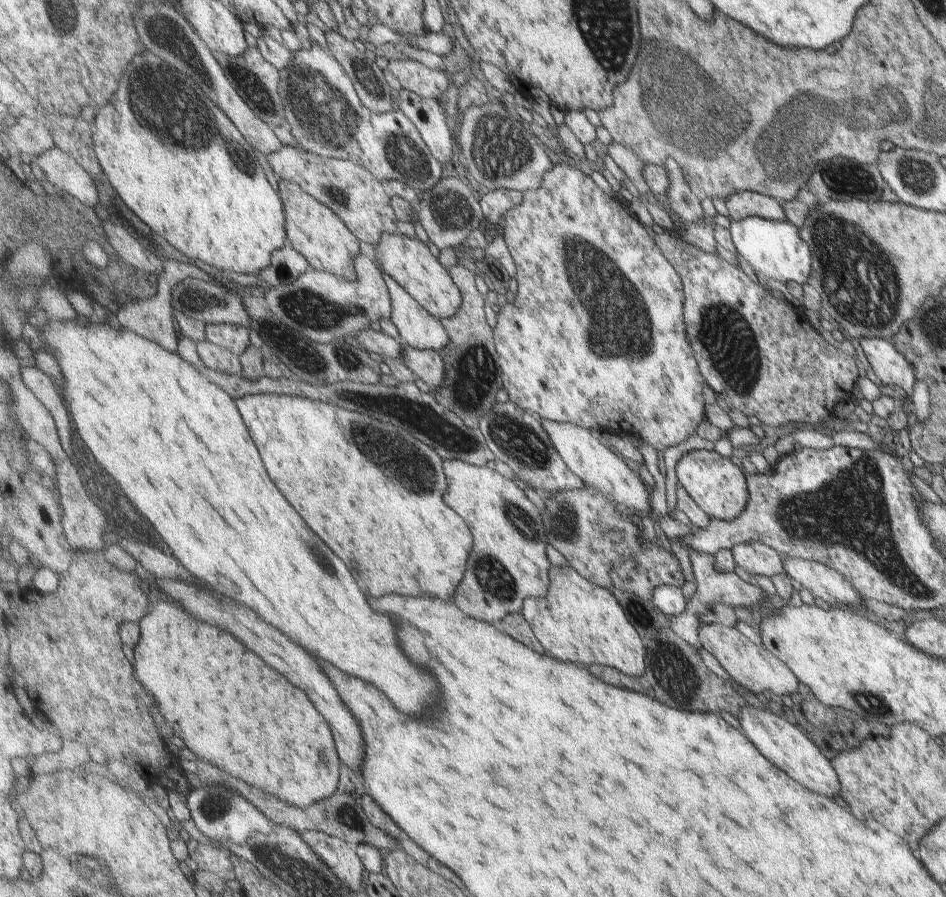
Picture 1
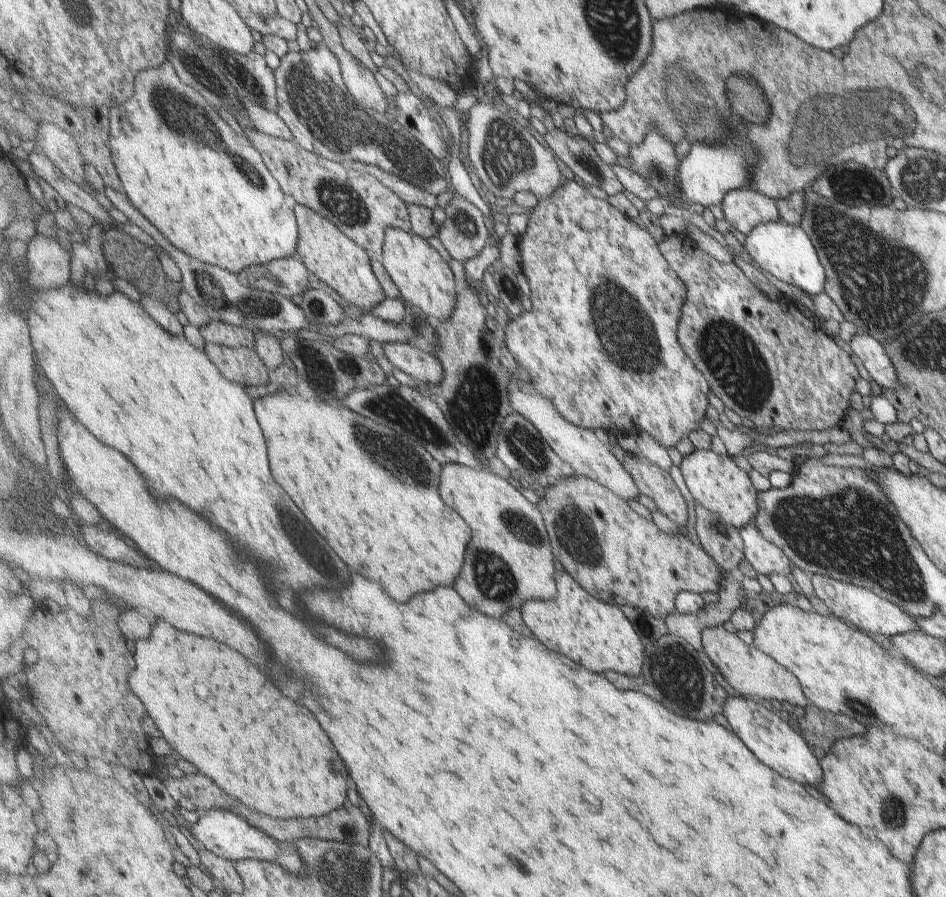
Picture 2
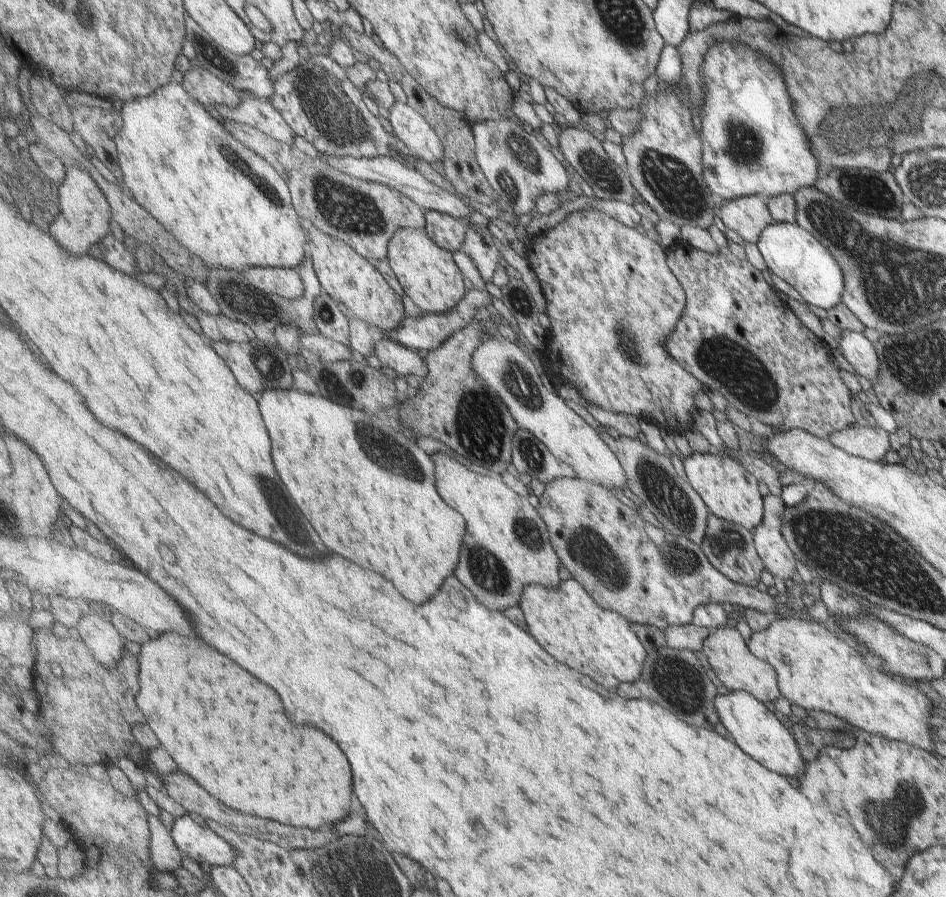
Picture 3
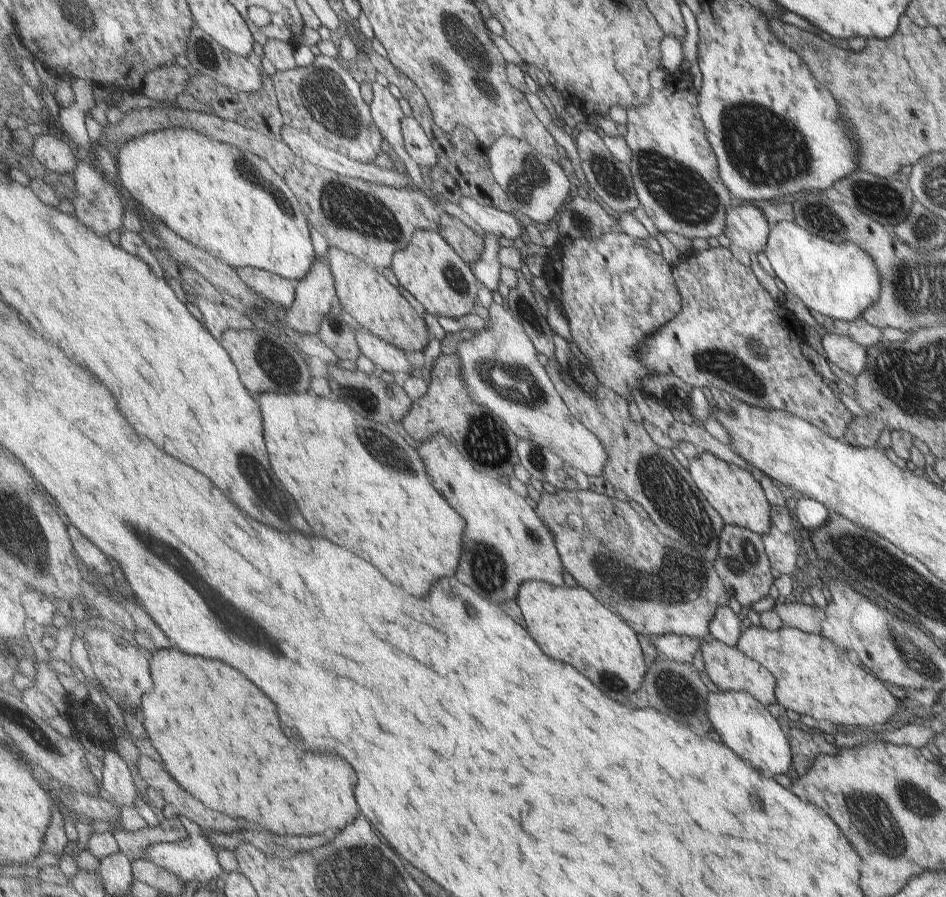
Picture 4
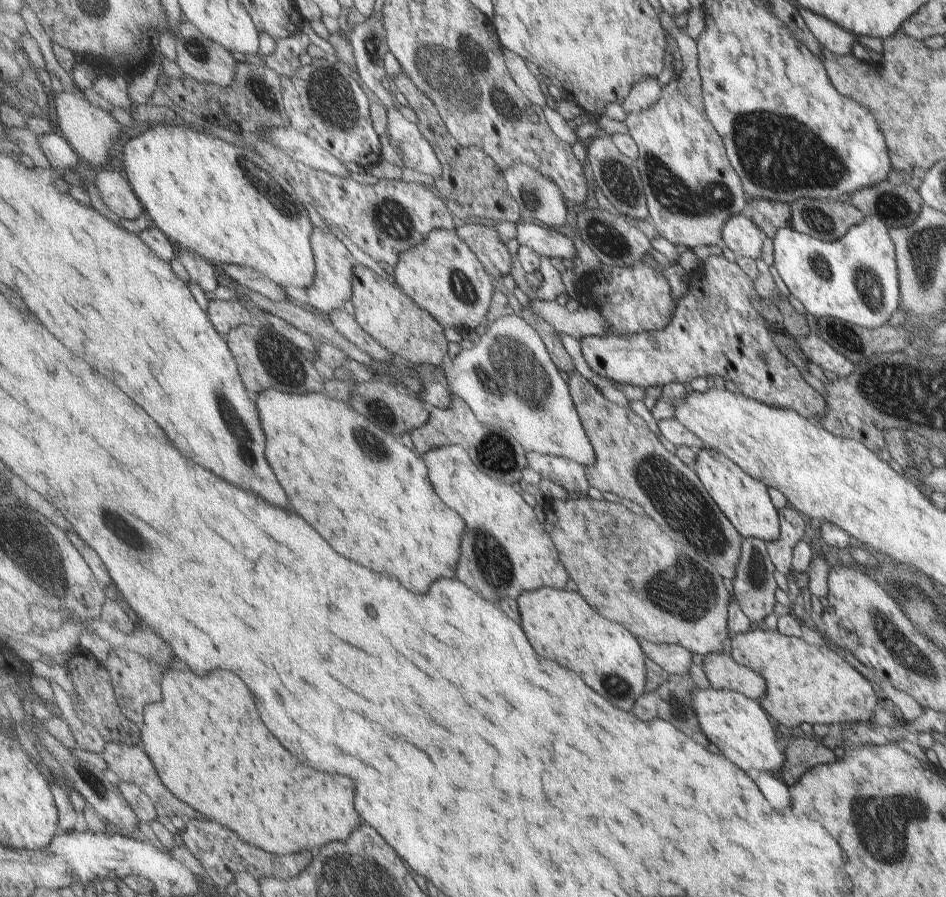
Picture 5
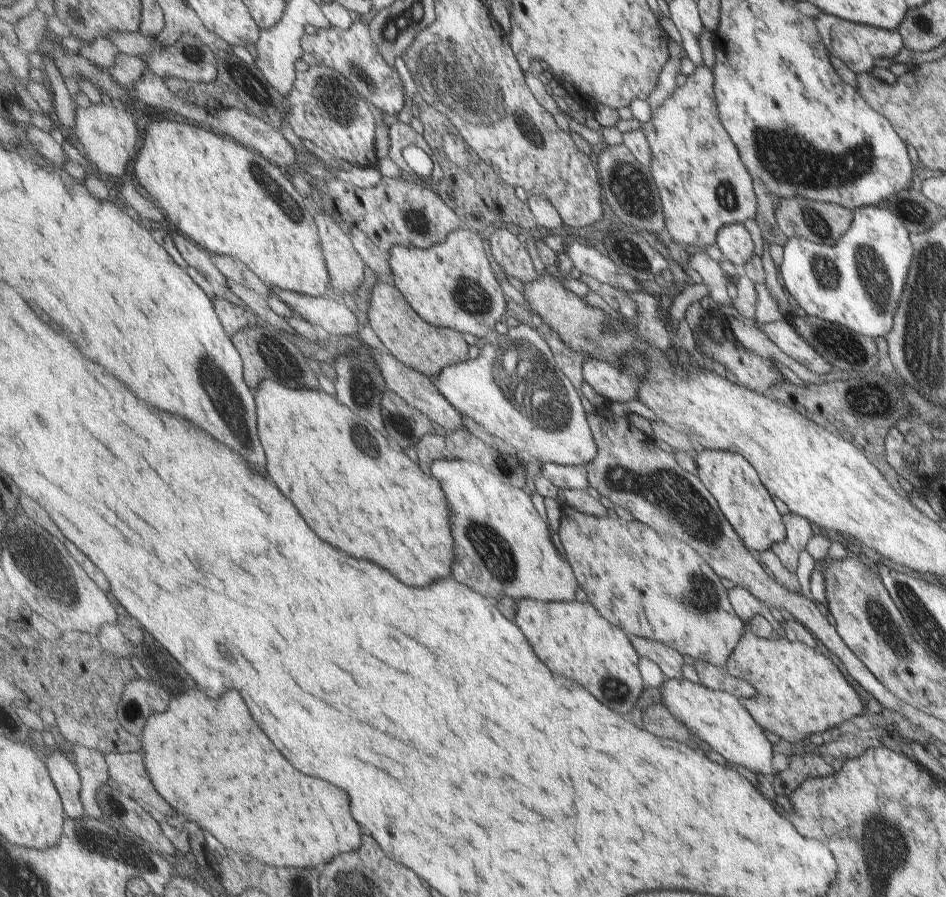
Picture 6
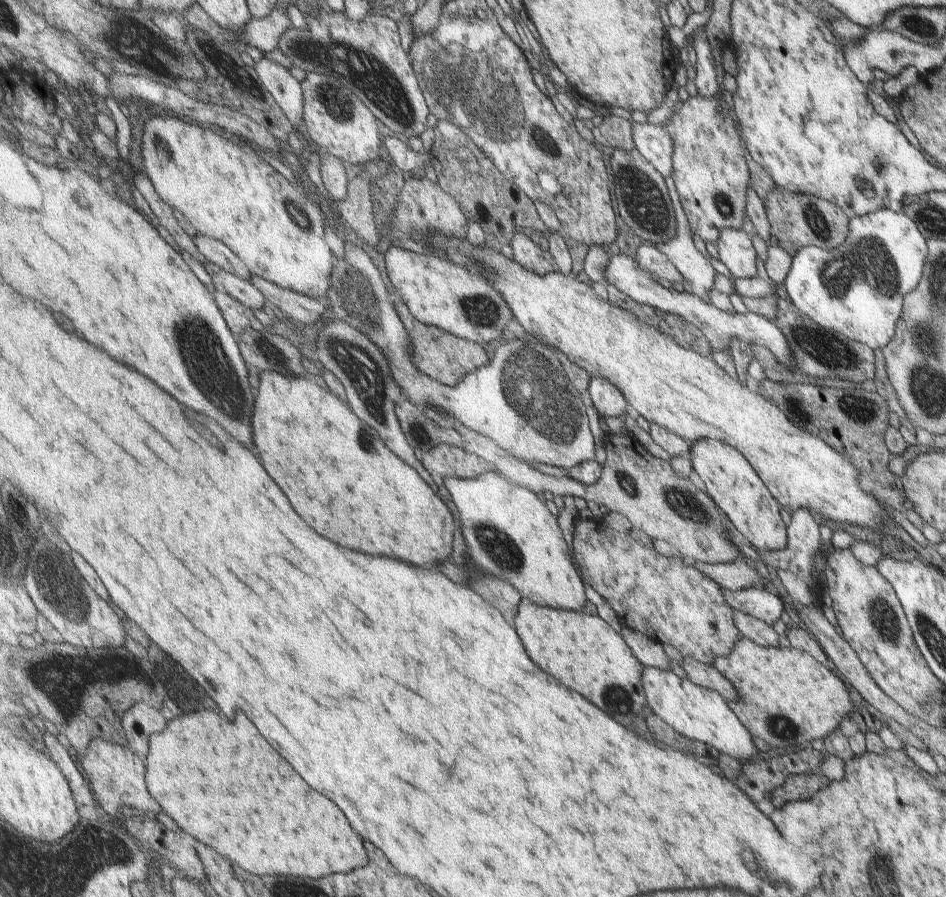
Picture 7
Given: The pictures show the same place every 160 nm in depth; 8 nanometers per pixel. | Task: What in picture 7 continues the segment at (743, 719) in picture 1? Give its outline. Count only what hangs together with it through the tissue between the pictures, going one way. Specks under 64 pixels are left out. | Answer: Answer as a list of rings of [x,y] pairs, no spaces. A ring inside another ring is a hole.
[[[644,667],[643,684],[648,695],[649,712],[675,732],[689,740],[712,746],[717,752],[740,762],[751,758],[754,760],[755,748],[751,744],[749,732],[736,716],[731,718],[731,710],[717,691],[689,682],[687,678],[679,678],[669,670],[653,667]]]

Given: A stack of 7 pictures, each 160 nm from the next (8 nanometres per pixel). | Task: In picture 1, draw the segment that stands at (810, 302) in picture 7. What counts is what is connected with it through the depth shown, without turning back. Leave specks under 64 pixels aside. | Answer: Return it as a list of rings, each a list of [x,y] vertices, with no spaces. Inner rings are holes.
[[[757,216],[730,220],[729,238],[736,254],[750,265],[760,278],[771,278],[785,284],[806,284],[811,277],[813,255],[808,244],[799,236],[799,231],[788,221],[773,221]]]

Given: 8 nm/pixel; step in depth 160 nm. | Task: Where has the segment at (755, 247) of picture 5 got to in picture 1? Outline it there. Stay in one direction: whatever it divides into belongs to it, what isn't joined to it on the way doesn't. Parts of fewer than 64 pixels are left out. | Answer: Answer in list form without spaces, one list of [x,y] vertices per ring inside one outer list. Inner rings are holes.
[[[740,191],[733,193],[724,201],[732,220],[741,220],[741,218],[748,218],[749,216],[778,222],[786,220],[782,203],[768,195],[752,191]]]

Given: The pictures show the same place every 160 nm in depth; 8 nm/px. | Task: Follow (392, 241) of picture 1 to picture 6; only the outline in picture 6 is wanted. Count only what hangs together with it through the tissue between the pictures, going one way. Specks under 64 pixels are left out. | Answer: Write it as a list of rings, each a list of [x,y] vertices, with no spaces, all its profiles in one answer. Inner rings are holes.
[[[457,230],[445,242],[427,249],[397,246],[390,250],[388,260],[396,288],[419,316],[433,326],[490,340],[495,336],[495,326],[507,317],[503,288],[485,256],[483,238],[476,231]]]

